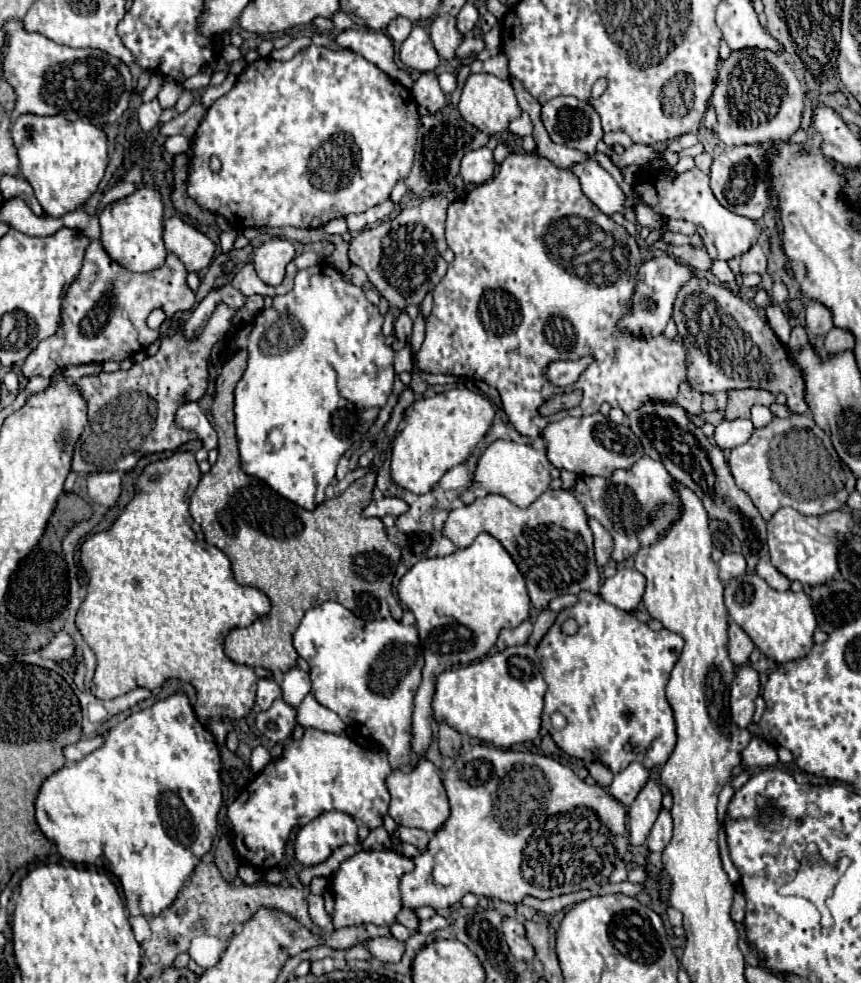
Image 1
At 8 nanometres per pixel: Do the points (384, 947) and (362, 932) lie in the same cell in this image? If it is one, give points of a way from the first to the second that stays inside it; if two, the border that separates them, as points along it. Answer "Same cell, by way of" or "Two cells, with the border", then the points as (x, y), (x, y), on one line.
Two cells, with the border (362, 945), (366, 940), (372, 938), (393, 937)

